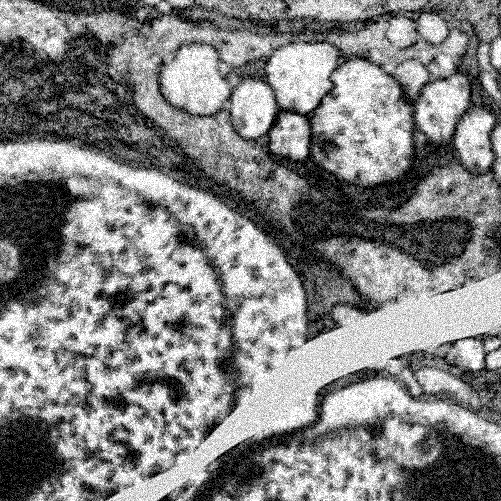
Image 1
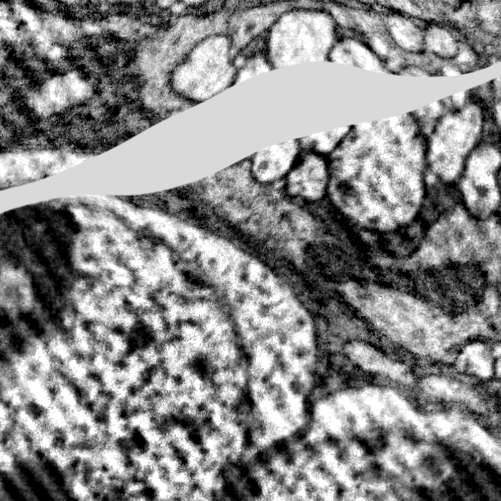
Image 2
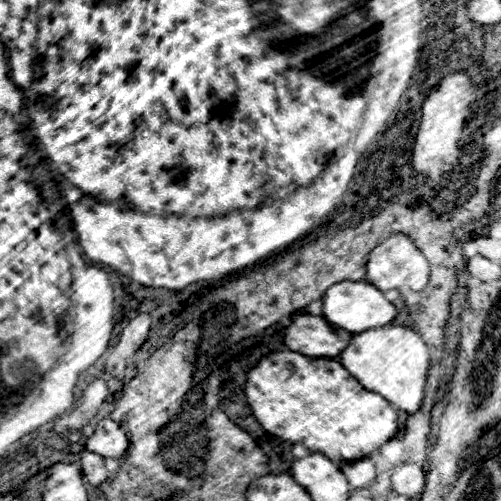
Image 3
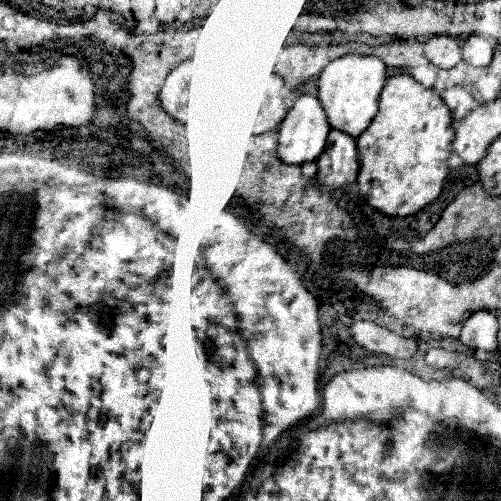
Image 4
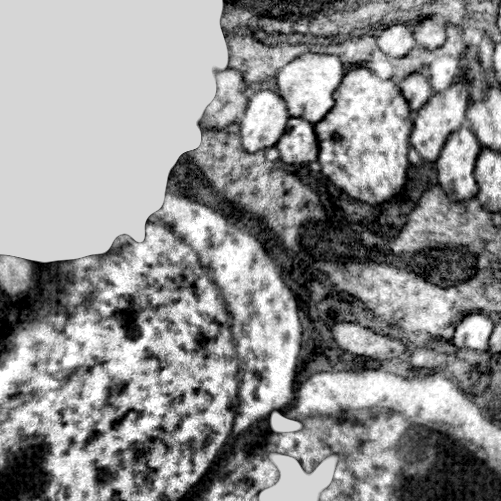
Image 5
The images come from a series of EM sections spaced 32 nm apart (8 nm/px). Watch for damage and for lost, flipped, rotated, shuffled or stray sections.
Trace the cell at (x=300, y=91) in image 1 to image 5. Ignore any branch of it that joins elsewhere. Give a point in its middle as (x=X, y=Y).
(x=306, y=83)

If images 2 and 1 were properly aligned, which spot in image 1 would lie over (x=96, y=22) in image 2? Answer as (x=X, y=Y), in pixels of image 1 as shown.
(x=89, y=13)

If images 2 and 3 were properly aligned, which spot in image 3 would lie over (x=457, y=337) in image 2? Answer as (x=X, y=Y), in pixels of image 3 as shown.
(x=134, y=429)

